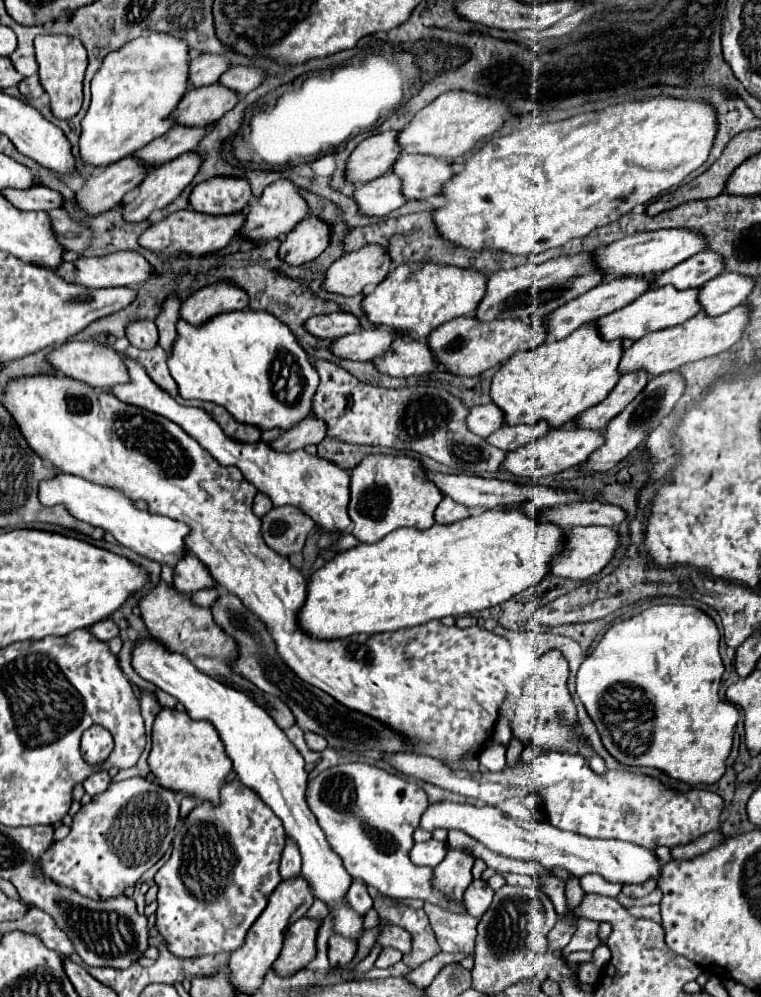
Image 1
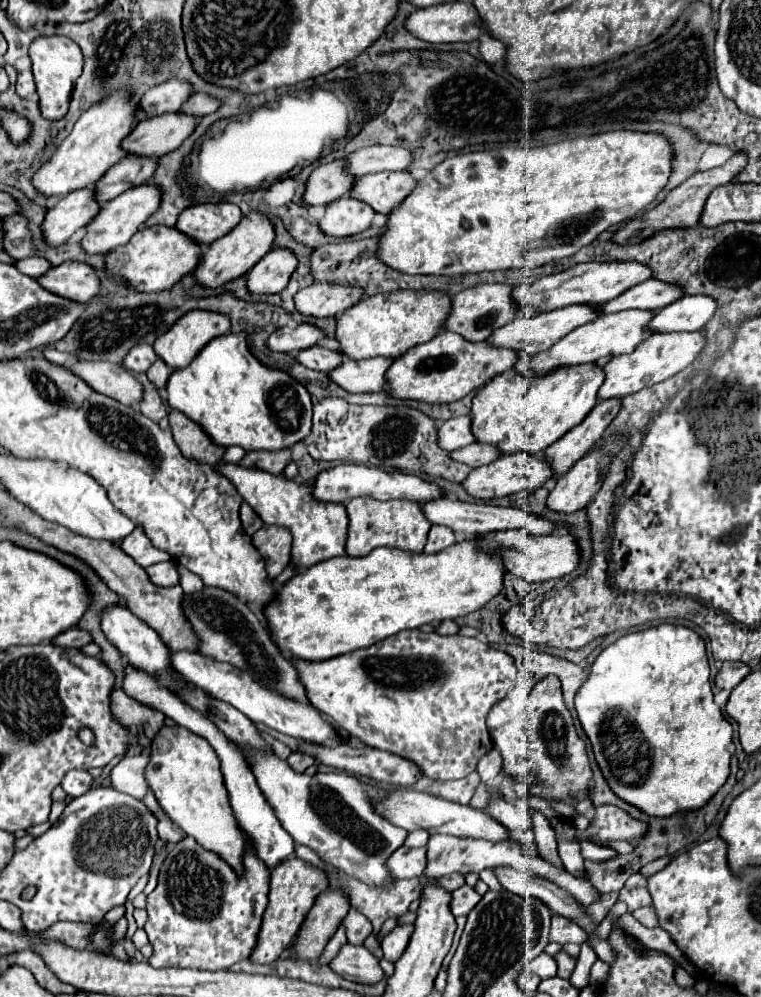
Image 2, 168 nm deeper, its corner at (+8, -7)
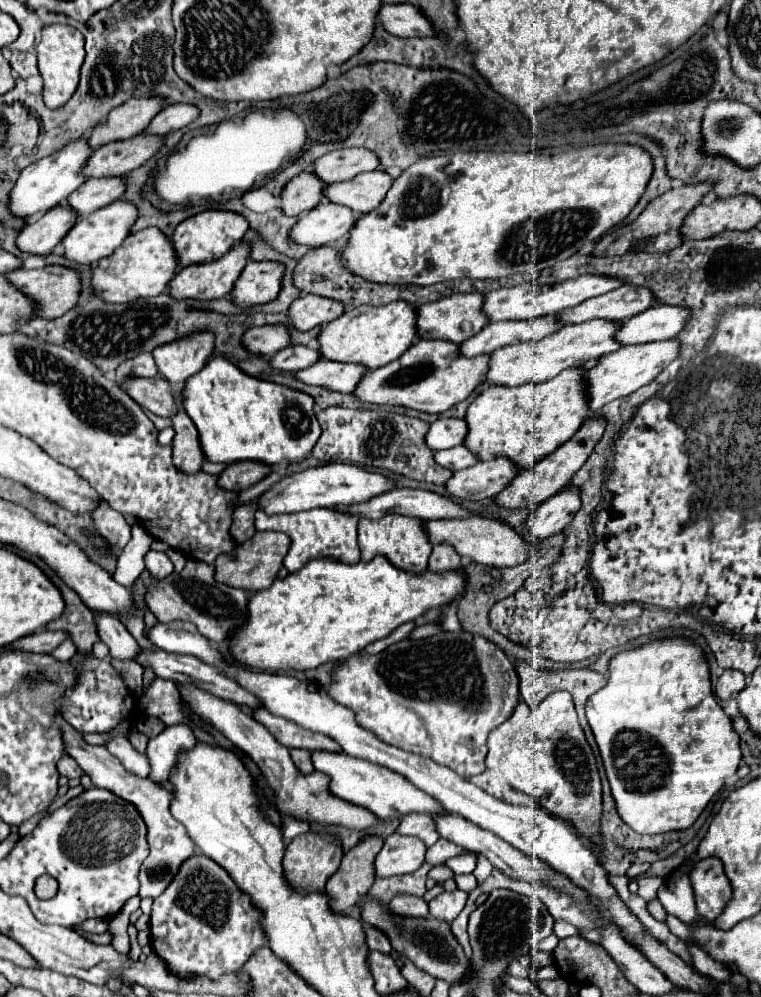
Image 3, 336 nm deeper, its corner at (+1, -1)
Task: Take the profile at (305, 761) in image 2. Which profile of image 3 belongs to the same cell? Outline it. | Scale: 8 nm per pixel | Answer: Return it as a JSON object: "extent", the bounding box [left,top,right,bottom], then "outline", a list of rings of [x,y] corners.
{"extent":[290,749,313,774],"outline":[[[291,749],[290,755],[291,759],[293,759],[293,763],[295,763],[295,766],[301,773],[309,774],[311,771],[313,771],[309,751],[305,751],[305,749]]]}

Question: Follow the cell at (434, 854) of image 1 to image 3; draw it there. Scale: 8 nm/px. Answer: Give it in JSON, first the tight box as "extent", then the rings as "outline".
{"extent":[373,835,425,877],"outline":[[[389,835],[383,849],[377,853],[373,867],[377,877],[393,877],[413,873],[425,861],[425,845],[415,837]]]}

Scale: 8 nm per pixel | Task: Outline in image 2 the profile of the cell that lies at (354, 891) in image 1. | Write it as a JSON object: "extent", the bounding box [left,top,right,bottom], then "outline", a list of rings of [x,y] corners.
{"extent":[342,907,372,945],"outline":[[[350,907],[350,911],[346,913],[342,925],[346,929],[348,943],[352,943],[352,945],[362,945],[364,939],[372,933],[370,919],[366,919],[366,915],[362,915],[360,911],[356,911],[354,907]]]}

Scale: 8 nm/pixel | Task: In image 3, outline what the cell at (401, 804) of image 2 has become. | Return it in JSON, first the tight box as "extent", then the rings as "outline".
{"extent":[311,751,443,819],"outline":[[[311,751],[311,761],[313,761],[315,771],[329,775],[327,789],[331,795],[335,795],[347,803],[359,805],[359,807],[375,813],[381,819],[401,817],[407,813],[429,813],[429,815],[443,813],[443,807],[433,797],[429,797],[427,793],[423,793],[421,789],[411,785],[403,775],[399,775],[383,765],[375,765],[367,759],[351,757],[345,751],[339,751],[339,753]]]}

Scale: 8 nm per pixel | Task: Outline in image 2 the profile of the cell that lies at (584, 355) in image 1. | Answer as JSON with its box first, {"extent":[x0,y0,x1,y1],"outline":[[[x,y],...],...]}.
{"extent":[472,363,604,453],"outline":[[[596,363],[570,365],[552,369],[550,373],[520,375],[514,369],[492,377],[472,401],[472,433],[480,443],[496,445],[508,453],[540,453],[564,433],[576,427],[598,403],[598,389],[604,371]]]}

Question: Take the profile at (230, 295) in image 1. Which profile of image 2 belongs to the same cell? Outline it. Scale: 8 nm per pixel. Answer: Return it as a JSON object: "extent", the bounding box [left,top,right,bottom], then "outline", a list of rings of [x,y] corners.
{"extent":[154,311,228,369],"outline":[[[188,311],[188,315],[182,315],[172,325],[172,329],[156,339],[154,351],[170,365],[170,369],[182,369],[208,341],[228,331],[228,315],[220,315],[214,311]]]}

